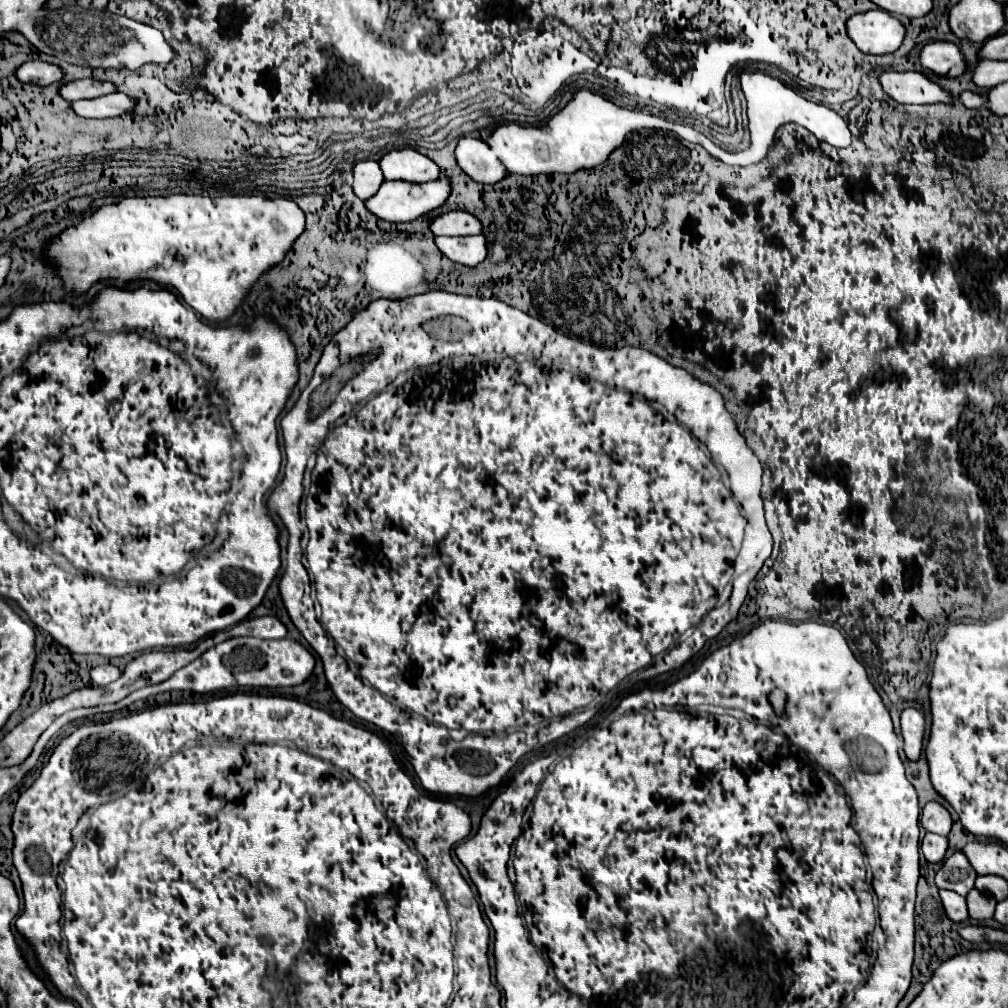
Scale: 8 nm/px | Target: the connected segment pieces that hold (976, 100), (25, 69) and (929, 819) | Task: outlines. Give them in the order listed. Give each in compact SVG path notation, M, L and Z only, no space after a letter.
M962 92L958 96L958 100L966 106L966 108L980 108L980 106L986 106L986 98L982 94L976 94L976 92Z
M40 60L24 62L20 68L16 68L14 76L20 82L34 82L38 86L48 86L48 84L60 82L64 78L64 74L58 66L48 64L48 62L40 62Z
M928 802L924 806L922 816L920 816L920 822L922 822L922 828L926 832L940 834L940 836L948 836L950 826L952 826L952 820L950 820L948 810L942 804L938 804L938 802Z

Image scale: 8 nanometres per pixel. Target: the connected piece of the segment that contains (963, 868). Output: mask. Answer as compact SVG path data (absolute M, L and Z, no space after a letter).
M954 852L950 858L944 860L942 868L936 872L934 884L942 890L958 892L960 896L966 896L974 888L976 874L972 866L968 864L966 856L962 852Z

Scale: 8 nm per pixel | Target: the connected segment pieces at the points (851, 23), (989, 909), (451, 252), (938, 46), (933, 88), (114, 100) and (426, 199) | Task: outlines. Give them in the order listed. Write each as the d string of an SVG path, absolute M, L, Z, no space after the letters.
M868 10L846 20L848 38L866 54L890 54L904 40L904 26L886 10Z
M976 888L966 896L966 904L968 904L968 916L970 920L988 920L994 916L994 908L996 902L990 900L990 896L982 896Z
M482 234L458 236L458 238L436 236L434 242L448 260L462 266L478 266L486 258L486 240Z
M932 42L932 44L926 44L920 54L920 64L934 72L936 76L948 76L948 78L954 78L954 76L960 76L966 68L966 62L964 62L964 56L960 52L958 46L950 44L950 42Z
M882 72L878 82L884 94L900 104L934 104L952 98L922 72Z
M112 92L98 98L74 100L70 102L70 108L82 118L112 118L128 114L134 108L134 102L120 92Z
M444 178L426 182L426 184L410 184L410 182L402 182L402 180L382 182L380 190L374 196L370 196L370 200L366 200L364 206L370 214L374 214L380 220L396 222L396 224L398 222L412 222L412 220L424 216L426 212L442 206L446 202L446 198L450 196L450 190L452 190L450 182Z

